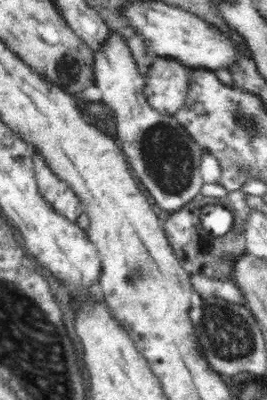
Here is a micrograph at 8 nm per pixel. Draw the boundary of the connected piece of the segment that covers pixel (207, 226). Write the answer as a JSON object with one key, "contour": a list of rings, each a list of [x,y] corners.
{"contour":[[[242,191],[224,192],[224,198],[208,199],[205,193],[198,195],[178,212],[170,214],[163,222],[166,239],[177,253],[181,266],[189,274],[202,274],[215,280],[232,282],[232,263],[235,257],[247,253],[245,244],[245,222],[248,210],[240,211],[230,208],[233,204],[246,204],[242,200]]]}

